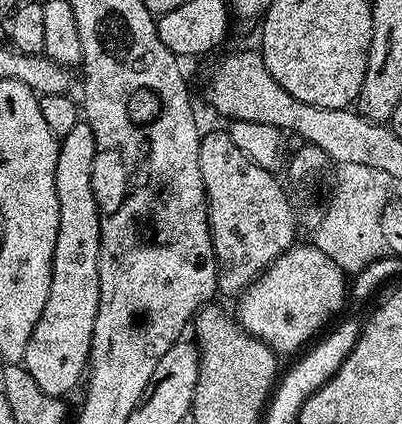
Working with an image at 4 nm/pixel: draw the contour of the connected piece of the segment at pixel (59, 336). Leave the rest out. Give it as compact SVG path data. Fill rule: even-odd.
M79 121L76 129L68 132L68 137L64 137L58 144L58 156L56 157L56 197L60 205L60 225L56 233L56 249L54 250L54 260L52 261L52 281L50 282L50 292L48 293L48 301L44 305L44 313L40 313L40 321L36 321L36 329L32 329L32 337L28 341L28 349L26 350L26 358L24 366L28 373L32 373L32 381L36 381L36 385L40 385L40 389L49 395L59 397L65 396L65 391L70 391L74 386L79 386L80 380L84 375L84 368L87 366L90 358L90 331L94 327L96 321L96 313L98 312L98 254L100 253L100 217L98 216L98 202L94 196L92 189L92 161L96 153L96 141L94 134L89 125L85 121Z

